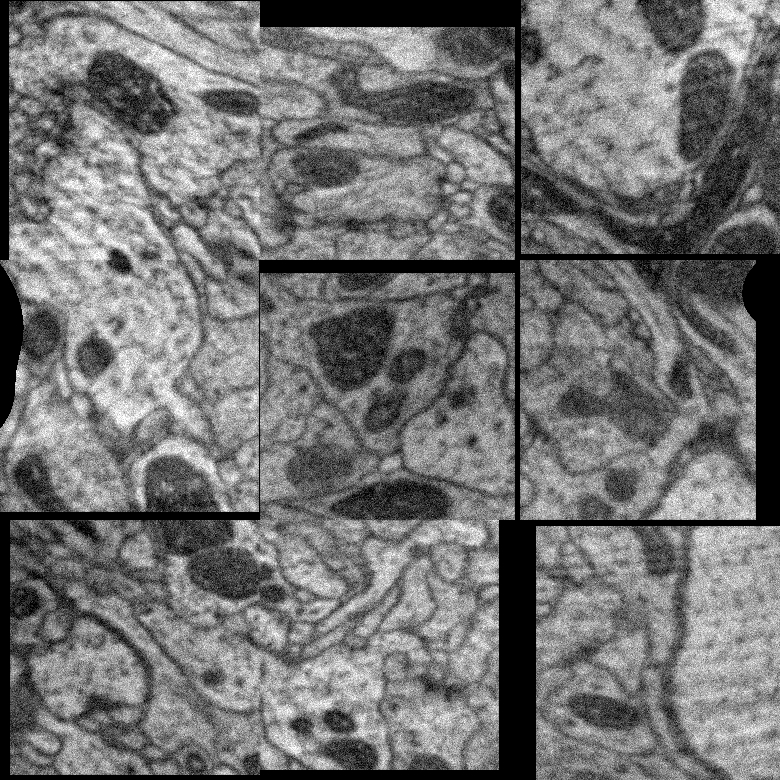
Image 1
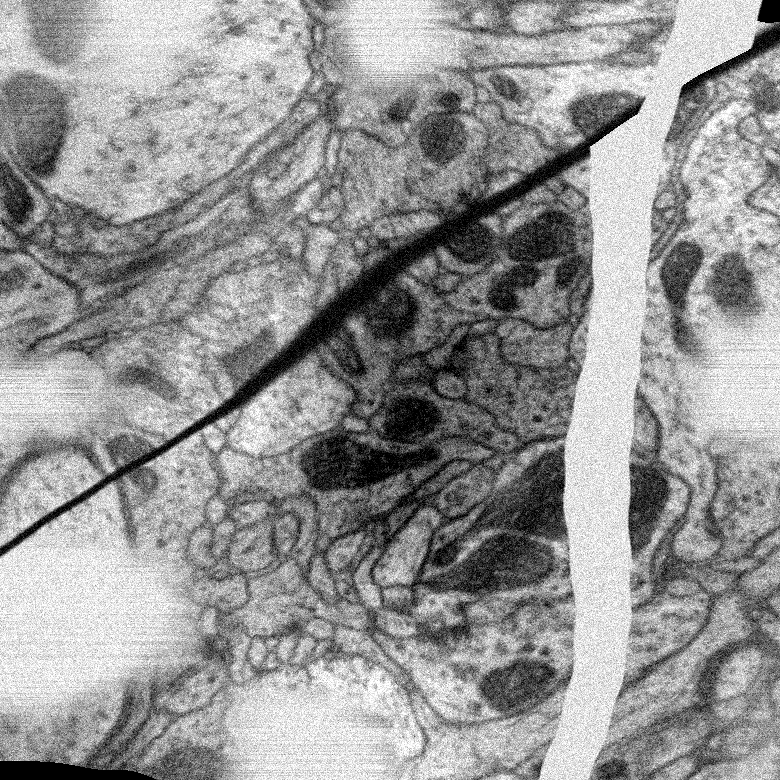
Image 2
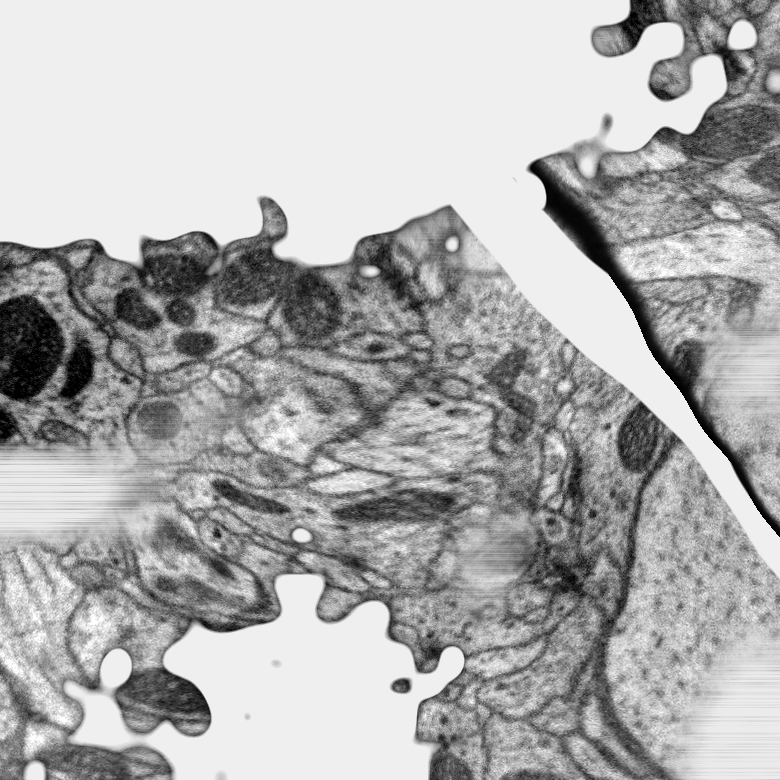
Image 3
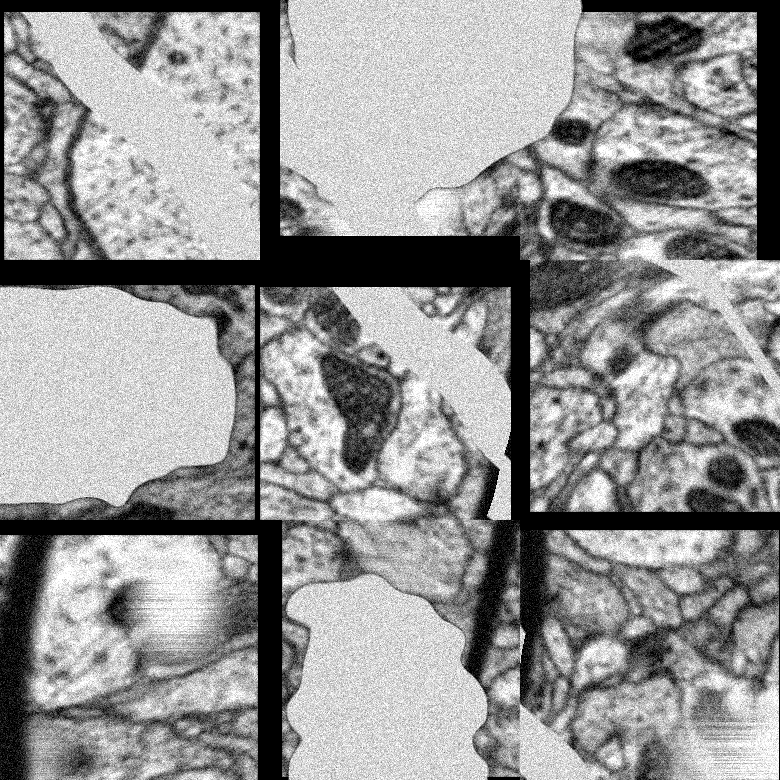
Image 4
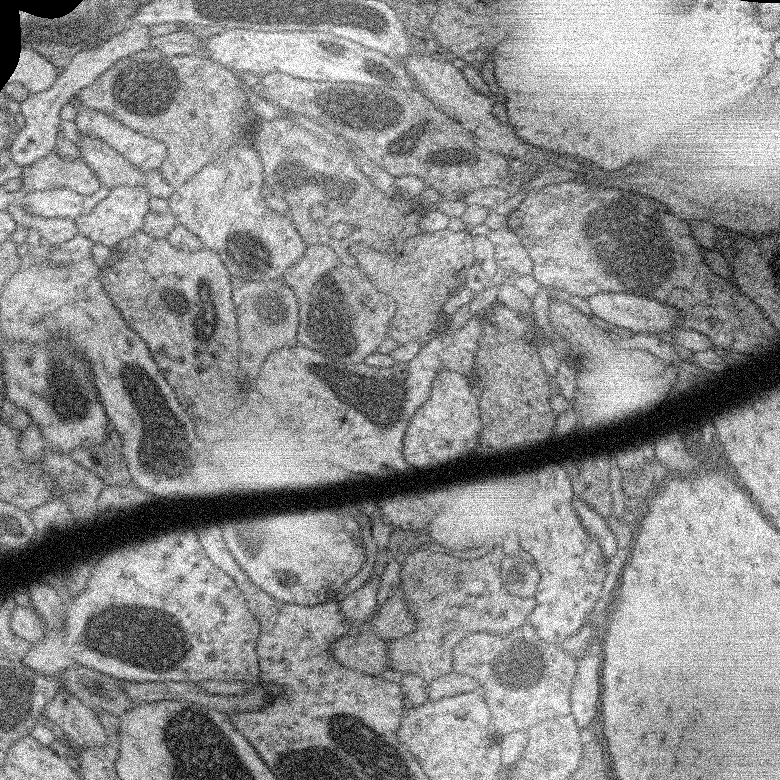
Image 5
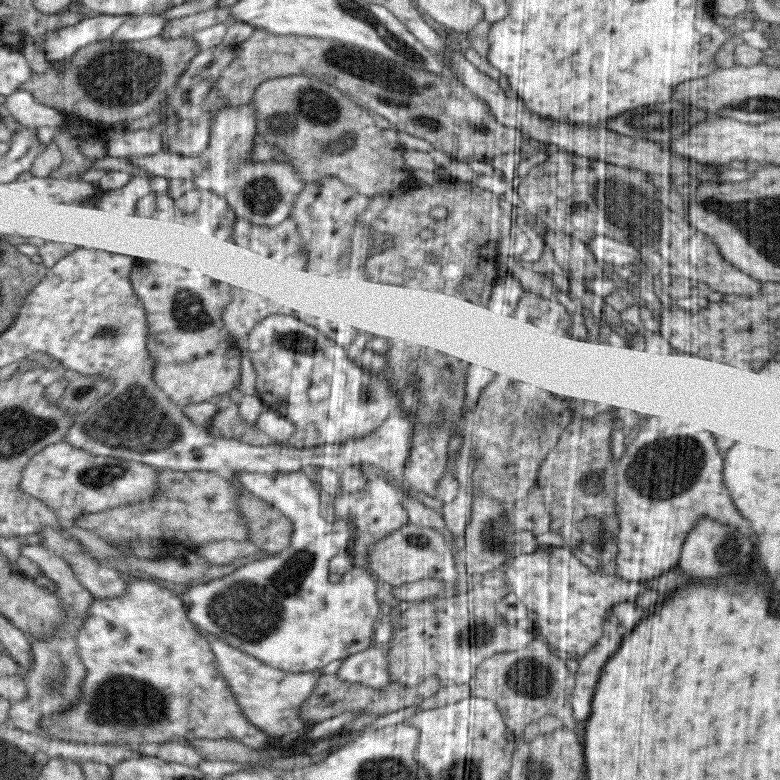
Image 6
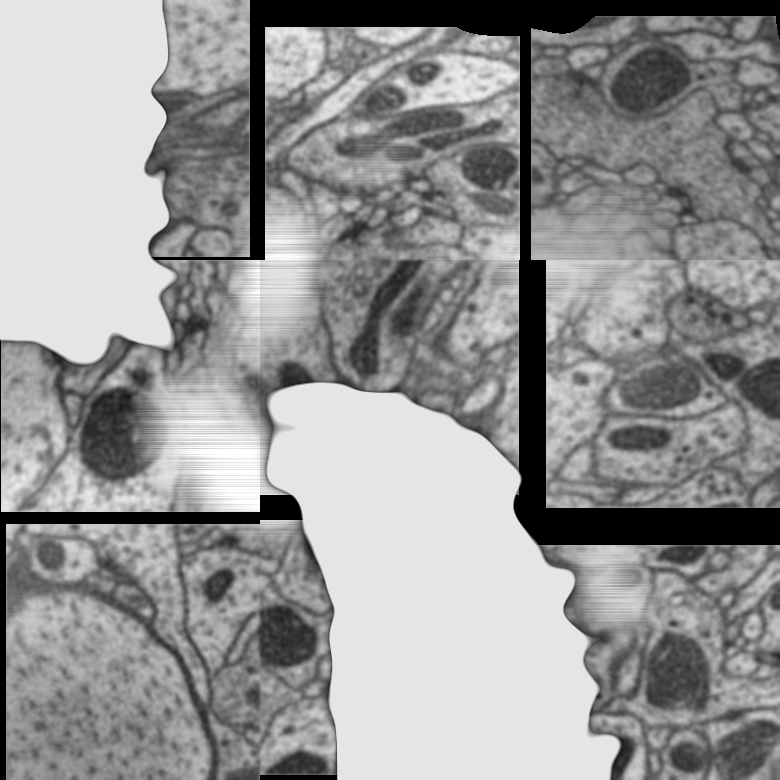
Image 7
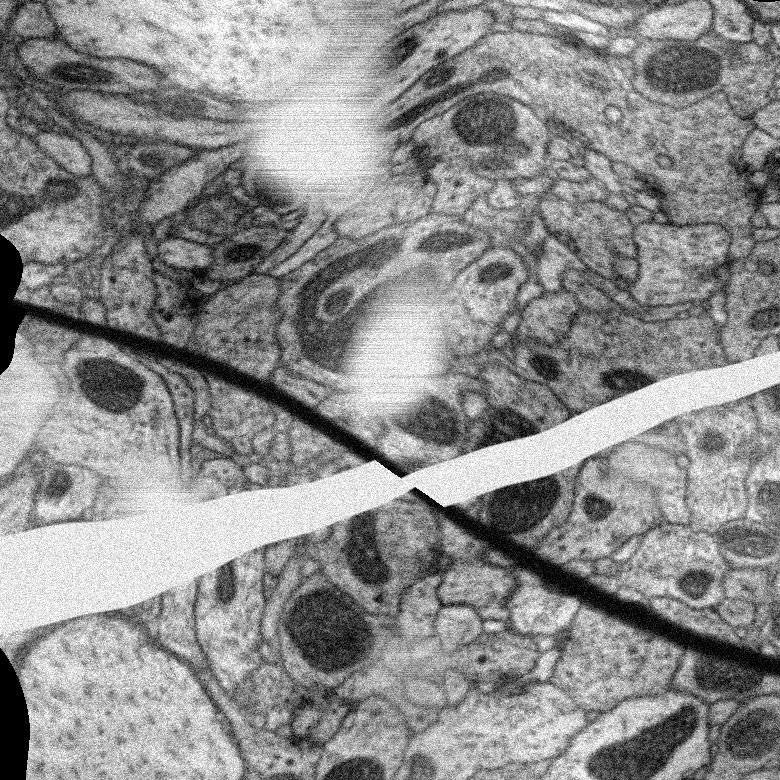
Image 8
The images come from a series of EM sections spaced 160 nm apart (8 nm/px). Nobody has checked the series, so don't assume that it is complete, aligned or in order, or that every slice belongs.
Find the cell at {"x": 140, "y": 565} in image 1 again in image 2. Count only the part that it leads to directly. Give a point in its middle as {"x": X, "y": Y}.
{"x": 731, "y": 276}

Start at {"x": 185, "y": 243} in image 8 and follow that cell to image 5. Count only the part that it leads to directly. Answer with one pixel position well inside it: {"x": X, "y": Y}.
{"x": 630, "y": 312}

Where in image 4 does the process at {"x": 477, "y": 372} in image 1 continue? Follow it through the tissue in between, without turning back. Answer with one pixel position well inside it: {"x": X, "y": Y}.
{"x": 422, "y": 458}

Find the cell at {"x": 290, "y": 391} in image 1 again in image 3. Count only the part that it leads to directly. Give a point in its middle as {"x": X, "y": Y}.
{"x": 173, "y": 427}

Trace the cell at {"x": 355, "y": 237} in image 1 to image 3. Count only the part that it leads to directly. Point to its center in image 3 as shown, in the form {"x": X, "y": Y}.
{"x": 335, "y": 287}

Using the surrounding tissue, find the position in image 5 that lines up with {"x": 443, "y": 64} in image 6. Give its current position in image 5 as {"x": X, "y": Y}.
{"x": 443, "y": 94}

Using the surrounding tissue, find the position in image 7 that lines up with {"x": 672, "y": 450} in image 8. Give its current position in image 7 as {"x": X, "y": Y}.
{"x": 730, "y": 387}

